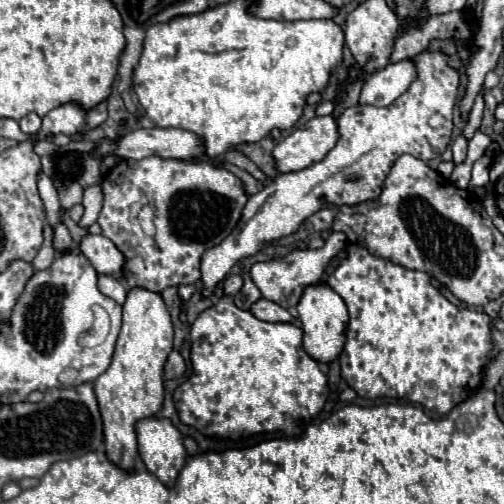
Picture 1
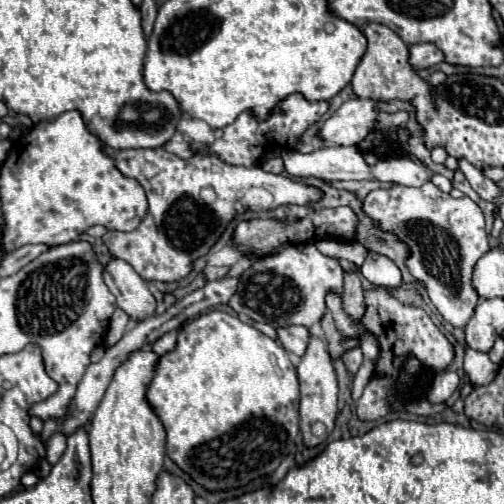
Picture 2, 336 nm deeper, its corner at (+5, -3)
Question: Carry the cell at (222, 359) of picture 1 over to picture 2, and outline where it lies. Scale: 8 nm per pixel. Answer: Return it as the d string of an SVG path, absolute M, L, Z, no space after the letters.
M208 311L198 315L196 319L190 319L182 325L180 333L178 333L178 343L174 347L174 351L166 353L160 357L158 365L156 365L156 375L150 383L148 389L148 403L154 407L156 415L160 417L164 429L166 429L166 445L168 445L168 457L182 469L186 471L196 483L200 483L202 487L210 489L210 491L226 491L232 487L240 487L250 483L256 477L264 477L264 475L272 475L276 471L276 467L280 465L280 461L294 453L296 449L296 435L300 429L300 415L298 415L298 407L300 407L300 391L298 391L298 377L296 377L296 367L290 363L288 359L288 351L276 341L266 337L264 333L260 333L258 329L254 329L248 323L242 323L238 317L228 315L226 311Z

